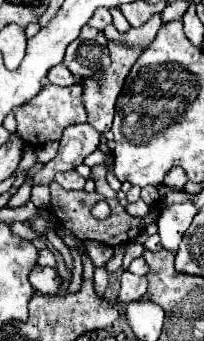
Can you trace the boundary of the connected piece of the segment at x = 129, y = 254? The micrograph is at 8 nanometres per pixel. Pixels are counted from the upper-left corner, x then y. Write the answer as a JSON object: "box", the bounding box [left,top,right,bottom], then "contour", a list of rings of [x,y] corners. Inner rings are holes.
{"box":[122,243,144,271],"contour":[[[130,243],[130,245],[128,245],[128,251],[126,251],[126,255],[124,255],[124,261],[122,261],[122,271],[128,271],[130,261],[136,259],[136,257],[140,257],[142,251],[144,251],[142,245],[138,245],[138,243]]]}

